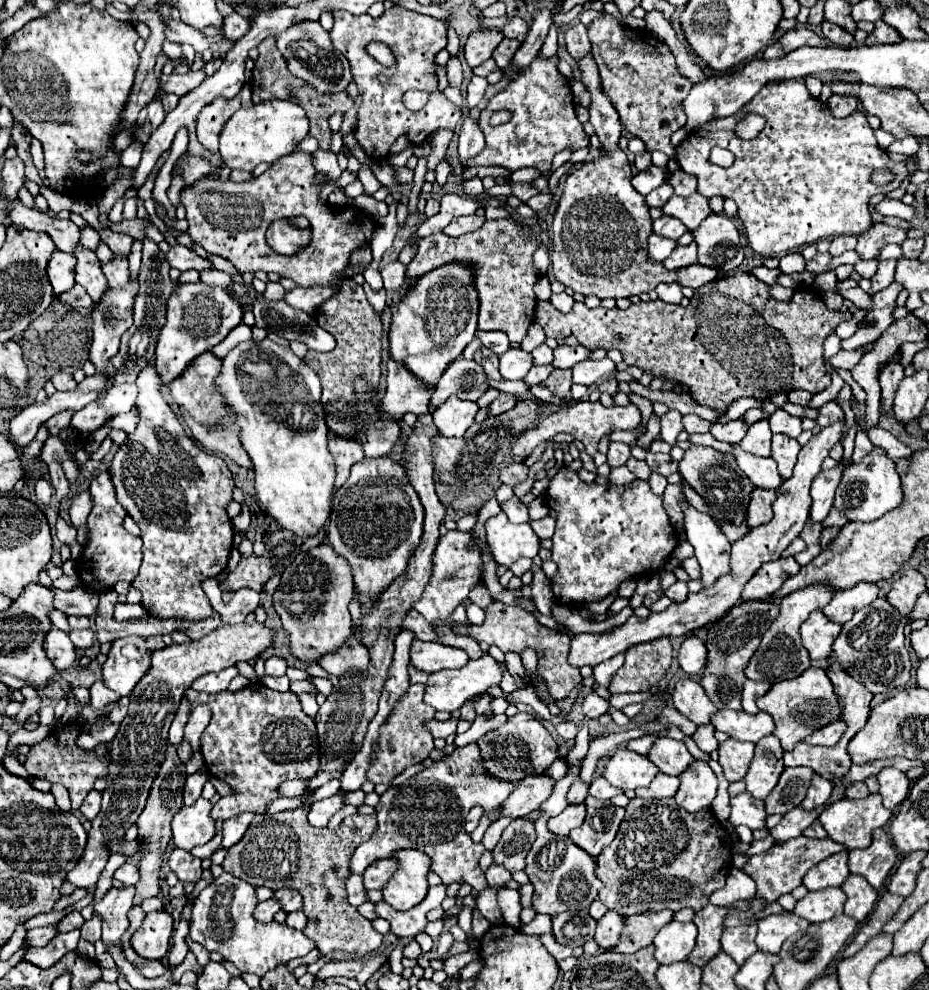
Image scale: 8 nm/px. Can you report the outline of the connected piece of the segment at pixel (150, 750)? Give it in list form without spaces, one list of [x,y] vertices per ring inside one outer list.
[[[238,623],[238,625],[222,625],[216,631],[212,631],[210,635],[202,637],[200,641],[186,641],[186,643],[170,645],[170,647],[164,647],[164,649],[158,649],[158,651],[152,653],[152,669],[146,673],[146,677],[130,693],[128,715],[120,723],[120,729],[118,729],[116,737],[108,743],[110,753],[112,753],[112,763],[110,763],[110,775],[106,777],[108,787],[102,793],[102,809],[96,815],[96,819],[92,821],[92,829],[88,831],[88,845],[84,847],[84,855],[80,857],[76,867],[66,877],[68,883],[72,883],[74,887],[92,887],[98,881],[98,877],[100,877],[100,873],[106,867],[108,857],[110,857],[108,849],[104,847],[104,839],[106,837],[122,837],[126,833],[126,829],[138,821],[140,813],[144,811],[146,797],[150,793],[152,781],[156,779],[156,773],[158,773],[158,769],[160,769],[160,765],[164,761],[170,723],[174,719],[174,713],[176,713],[176,709],[180,705],[180,699],[182,699],[184,691],[194,683],[194,679],[198,679],[204,673],[222,671],[226,667],[232,667],[238,661],[256,659],[258,655],[262,655],[272,645],[274,645],[274,631],[266,623]]]

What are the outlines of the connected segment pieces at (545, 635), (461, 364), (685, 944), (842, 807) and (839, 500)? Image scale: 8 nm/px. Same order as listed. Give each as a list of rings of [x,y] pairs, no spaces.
[[[490,603],[486,609],[486,619],[482,625],[472,625],[472,623],[456,623],[452,629],[456,629],[456,633],[460,635],[468,635],[472,639],[476,639],[478,643],[488,643],[488,645],[496,645],[500,647],[504,653],[514,651],[514,653],[522,653],[526,647],[534,647],[536,653],[544,653],[542,659],[538,659],[538,667],[534,675],[528,675],[528,679],[540,679],[544,681],[550,697],[554,701],[564,699],[572,687],[580,681],[580,669],[576,669],[574,665],[568,665],[568,653],[570,650],[570,636],[567,633],[556,633],[544,625],[540,625],[530,613],[526,613],[524,609],[518,609],[514,605],[504,605],[504,603]]]
[[[458,357],[448,365],[444,377],[440,377],[432,395],[432,405],[442,405],[450,395],[458,395],[464,401],[478,401],[488,389],[484,369],[474,359]]]
[[[670,921],[654,937],[654,957],[658,963],[670,965],[688,959],[696,943],[696,925]]]
[[[870,795],[860,801],[842,799],[832,803],[820,815],[820,823],[832,841],[852,851],[866,849],[872,843],[872,831],[884,827],[890,817],[892,811],[882,805],[882,797]]]
[[[874,447],[860,463],[854,463],[846,469],[840,487],[836,489],[834,507],[842,509],[848,515],[848,521],[874,521],[898,507],[902,501],[900,491],[900,475],[896,471],[896,463],[886,457],[886,451]]]

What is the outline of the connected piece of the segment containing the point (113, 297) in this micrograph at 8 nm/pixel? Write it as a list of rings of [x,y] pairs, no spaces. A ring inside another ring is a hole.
[[[130,277],[128,285],[124,289],[108,289],[108,293],[104,293],[104,301],[98,301],[92,307],[92,347],[90,347],[90,361],[94,363],[96,373],[102,373],[104,377],[108,377],[108,381],[112,381],[114,375],[116,375],[116,369],[110,363],[110,359],[118,353],[120,337],[132,325],[132,309],[134,309],[136,293],[138,293],[138,279]]]

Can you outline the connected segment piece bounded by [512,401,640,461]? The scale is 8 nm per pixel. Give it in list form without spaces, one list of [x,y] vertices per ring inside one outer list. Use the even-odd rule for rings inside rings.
[[[578,401],[578,403],[574,403],[574,405],[566,407],[566,409],[560,409],[560,411],[552,413],[552,415],[546,417],[538,427],[524,431],[524,433],[512,443],[512,455],[522,461],[522,459],[526,459],[526,457],[532,453],[532,449],[534,449],[538,443],[548,441],[550,437],[554,437],[554,435],[558,435],[558,433],[570,433],[570,435],[576,437],[580,443],[584,443],[586,453],[594,457],[596,451],[598,451],[598,441],[600,441],[606,433],[616,431],[616,429],[624,429],[624,431],[626,431],[626,429],[634,429],[638,423],[640,423],[640,411],[638,411],[638,407],[632,405],[632,403],[626,405],[626,407],[614,405],[614,407],[608,407],[608,409],[606,409],[600,401],[596,401],[596,403],[592,403],[592,401]]]

